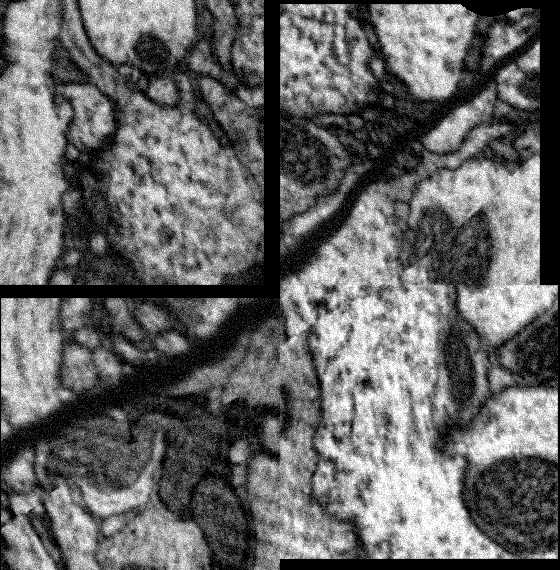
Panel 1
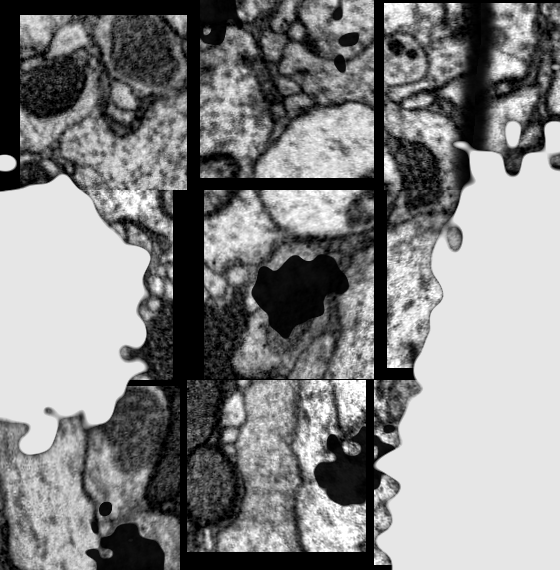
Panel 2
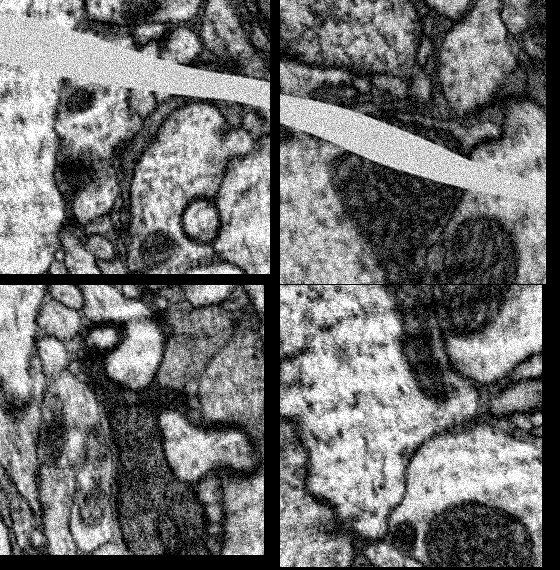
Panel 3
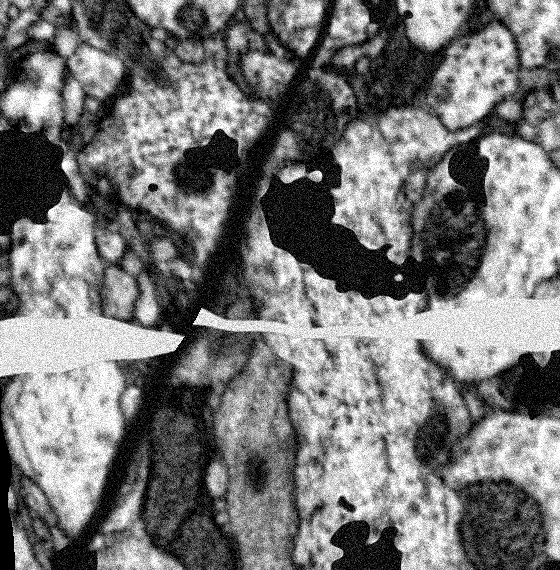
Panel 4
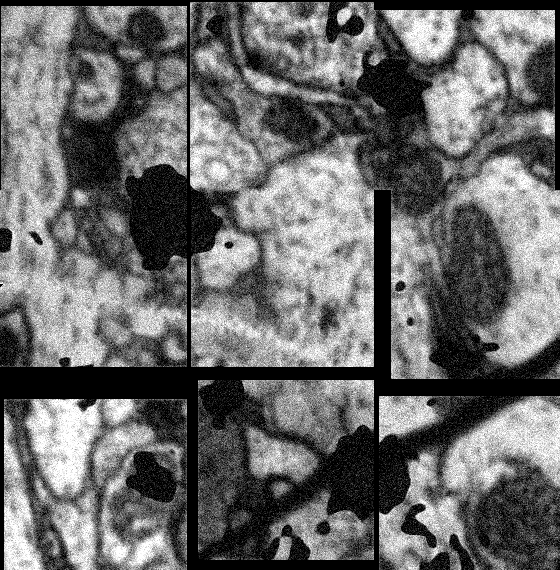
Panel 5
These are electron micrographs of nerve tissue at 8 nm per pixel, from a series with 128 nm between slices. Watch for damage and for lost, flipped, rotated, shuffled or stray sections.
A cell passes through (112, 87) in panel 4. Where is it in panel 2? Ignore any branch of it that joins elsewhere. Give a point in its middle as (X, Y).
(121, 94)

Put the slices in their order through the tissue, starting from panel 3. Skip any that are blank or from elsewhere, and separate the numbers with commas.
3, 5, 1, 4, 2

